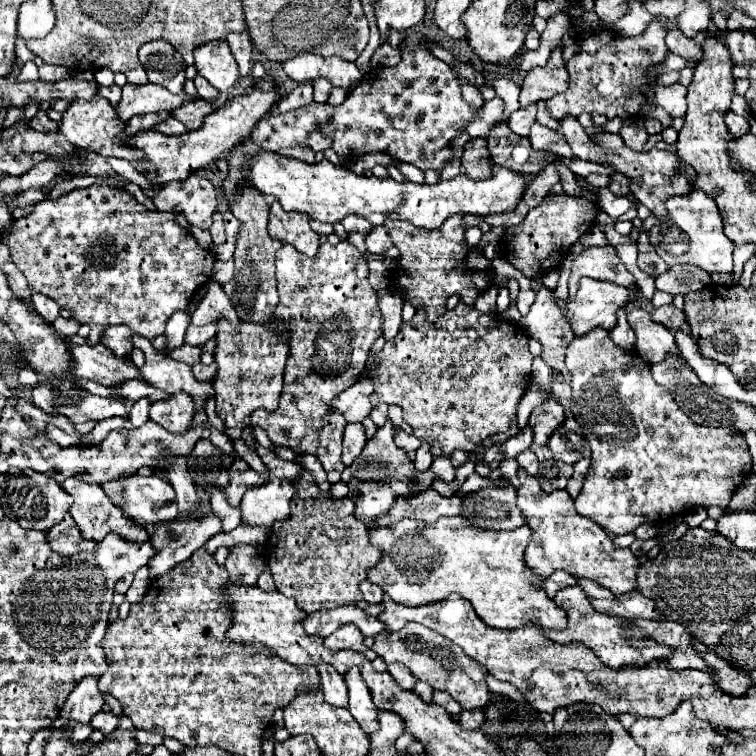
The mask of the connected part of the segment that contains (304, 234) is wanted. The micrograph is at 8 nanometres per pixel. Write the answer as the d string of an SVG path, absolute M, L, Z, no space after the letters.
M279 202L271 204L269 234L281 242L293 244L309 258L319 250L319 234L311 230L309 216L303 212L285 212Z

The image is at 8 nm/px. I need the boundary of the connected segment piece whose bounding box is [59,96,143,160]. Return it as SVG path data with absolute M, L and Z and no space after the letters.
M95 96L95 100L75 100L71 106L63 112L63 120L59 122L59 134L63 134L69 142L77 144L79 148L97 152L101 156L115 156L123 160L139 160L139 152L129 144L129 138L125 136L125 122L119 120L115 108L109 104L109 100Z

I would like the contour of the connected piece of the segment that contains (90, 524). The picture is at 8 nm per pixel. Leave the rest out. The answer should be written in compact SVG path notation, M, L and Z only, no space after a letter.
M67 478L63 488L75 498L69 514L73 516L73 520L77 522L81 534L87 538L87 540L103 540L103 536L107 536L109 533L121 534L121 536L127 536L127 540L149 540L149 532L139 524L133 524L131 520L125 518L123 510L121 508L115 508L115 504L111 504L111 500L107 500L107 496L103 494L103 490L97 486L97 484L87 484L87 482L81 482L81 480L75 480L75 478Z

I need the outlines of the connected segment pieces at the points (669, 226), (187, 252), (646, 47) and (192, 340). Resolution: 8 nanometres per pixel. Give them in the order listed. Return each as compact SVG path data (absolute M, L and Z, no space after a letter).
M691 192L689 208L683 208L683 202L675 198L667 200L669 216L661 220L655 228L649 230L651 244L655 246L657 254L663 258L667 266L675 264L693 264L703 268L705 272L733 272L733 248L731 240L727 240L723 232L723 218L717 210L717 204L705 192Z
M95 182L55 200L43 200L29 216L17 220L9 230L7 246L11 258L27 278L29 286L55 298L63 308L73 312L75 320L91 326L87 336L89 346L101 344L103 330L113 324L131 326L147 340L161 336L169 316L177 310L187 310L197 288L205 286L213 274L213 254L203 250L191 232L175 222L171 212L149 210L127 190L105 182Z
M653 20L641 36L621 36L619 32L589 32L579 40L579 50L567 62L569 74L568 87L565 92L547 100L547 108L555 120L563 120L565 116L579 116L581 112L599 112L609 120L613 118L633 118L639 116L641 106L661 106L669 116L685 116L687 110L687 88L683 84L659 86L655 64L661 64L667 58L665 46L666 28L657 20Z
M189 324L187 332L185 332L185 344L203 346L207 340L215 338L215 334L217 334L217 326L215 324L207 324L207 326L193 326L193 324Z

